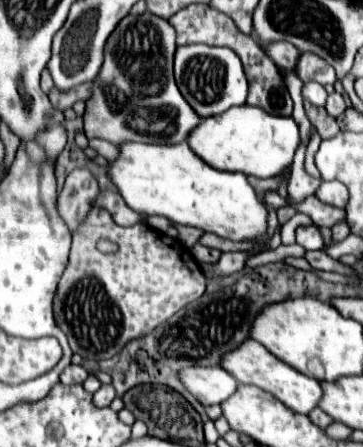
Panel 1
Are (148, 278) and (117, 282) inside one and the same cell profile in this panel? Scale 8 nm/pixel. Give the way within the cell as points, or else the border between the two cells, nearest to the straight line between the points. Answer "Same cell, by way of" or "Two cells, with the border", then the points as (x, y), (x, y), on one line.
Same cell, by way of (133, 273)

